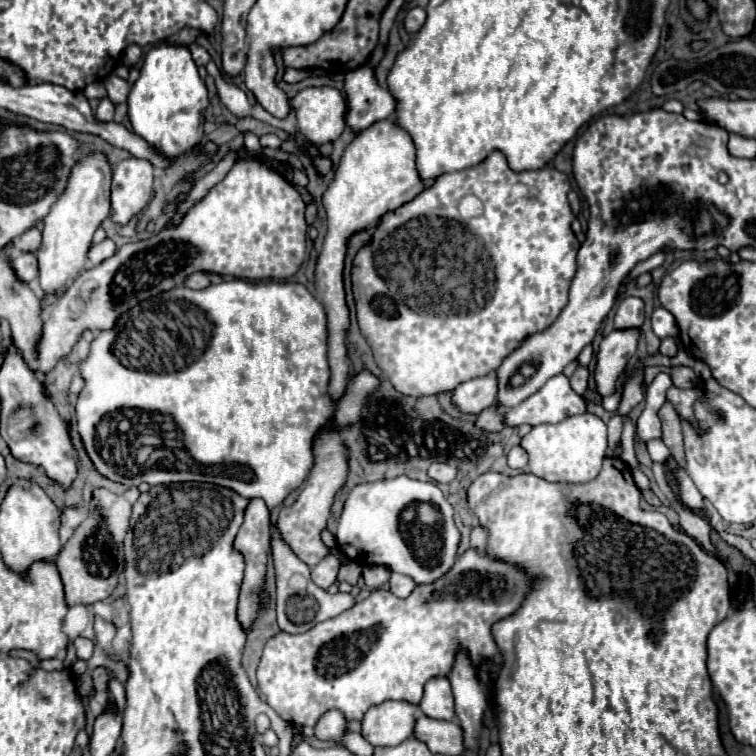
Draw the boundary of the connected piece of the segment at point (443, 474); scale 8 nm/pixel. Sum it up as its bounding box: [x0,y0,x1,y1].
[428,464,456,484]

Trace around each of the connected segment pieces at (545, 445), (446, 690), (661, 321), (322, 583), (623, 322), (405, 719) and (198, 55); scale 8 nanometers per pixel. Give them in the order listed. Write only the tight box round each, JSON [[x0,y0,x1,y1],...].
[[522,412,606,484],[420,676,454,720],[652,306,678,340],[312,548,340,590],[616,296,644,328],[362,702,416,746],[190,44,210,66]]

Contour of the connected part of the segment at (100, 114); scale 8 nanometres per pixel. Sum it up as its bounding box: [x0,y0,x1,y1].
[96,96,114,122]

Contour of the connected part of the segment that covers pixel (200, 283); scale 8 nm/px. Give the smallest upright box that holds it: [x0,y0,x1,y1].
[184,272,210,290]

